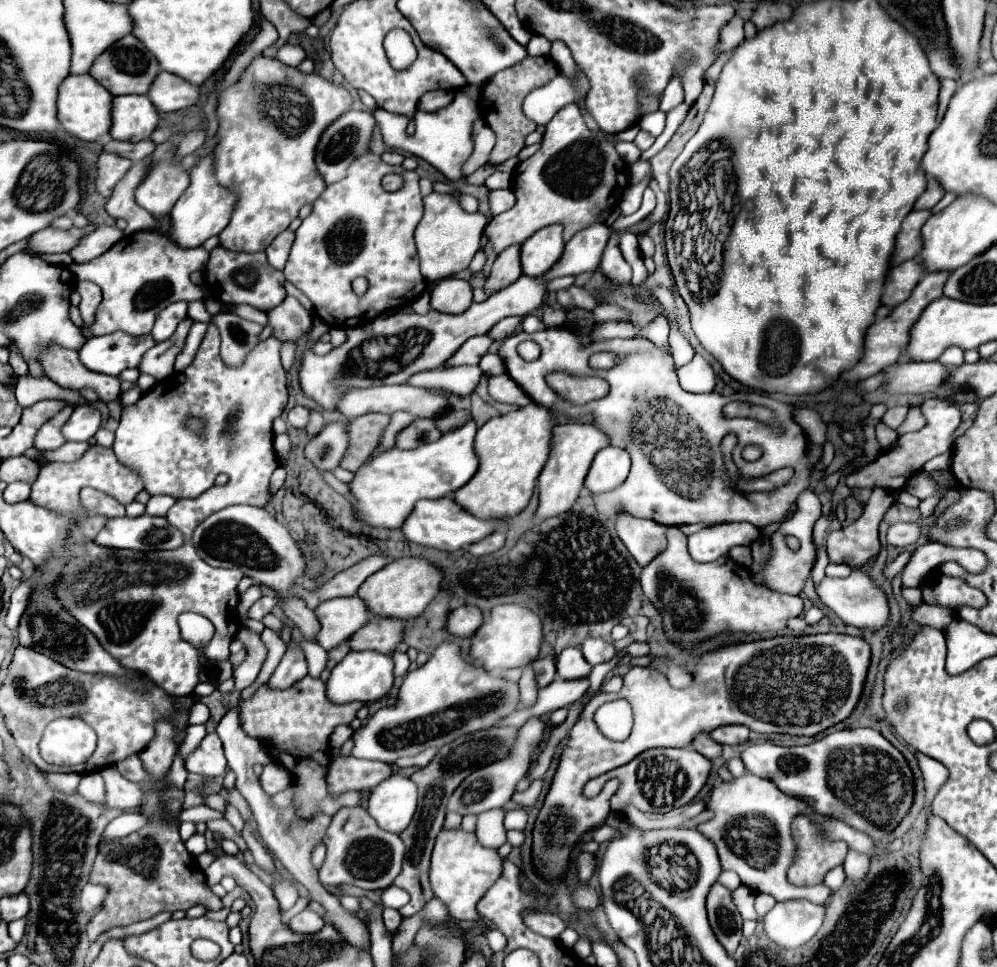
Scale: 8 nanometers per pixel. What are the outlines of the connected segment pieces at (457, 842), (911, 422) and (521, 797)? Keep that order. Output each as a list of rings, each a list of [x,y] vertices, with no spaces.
[[[463,828],[441,830],[437,834],[437,842],[431,854],[429,882],[433,896],[437,896],[445,904],[449,916],[455,922],[482,921],[488,926],[488,921],[477,914],[475,906],[485,896],[485,892],[497,882],[497,878],[501,876],[501,868],[503,868],[503,858],[499,856],[499,852],[495,848],[485,848],[483,844],[479,844],[475,832],[465,832]]]
[[[913,406],[913,408],[909,408],[909,416],[907,416],[905,424],[899,428],[897,434],[901,436],[901,434],[905,434],[905,432],[919,430],[923,424],[925,424],[925,420],[923,420],[923,416],[921,416],[921,412],[919,412],[919,406]]]
[[[533,780],[531,786],[525,790],[525,792],[515,792],[513,794],[513,802],[517,804],[523,804],[523,806],[533,806],[541,794],[541,788],[543,788],[543,780]]]

